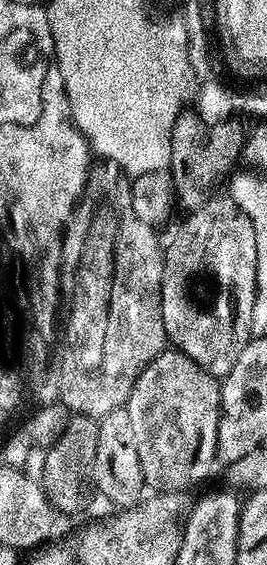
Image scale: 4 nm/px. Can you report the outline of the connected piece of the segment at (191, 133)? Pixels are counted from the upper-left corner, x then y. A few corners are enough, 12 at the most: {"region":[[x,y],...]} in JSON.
{"region":[[177,118],[168,172],[185,212],[238,165],[239,132]]}

